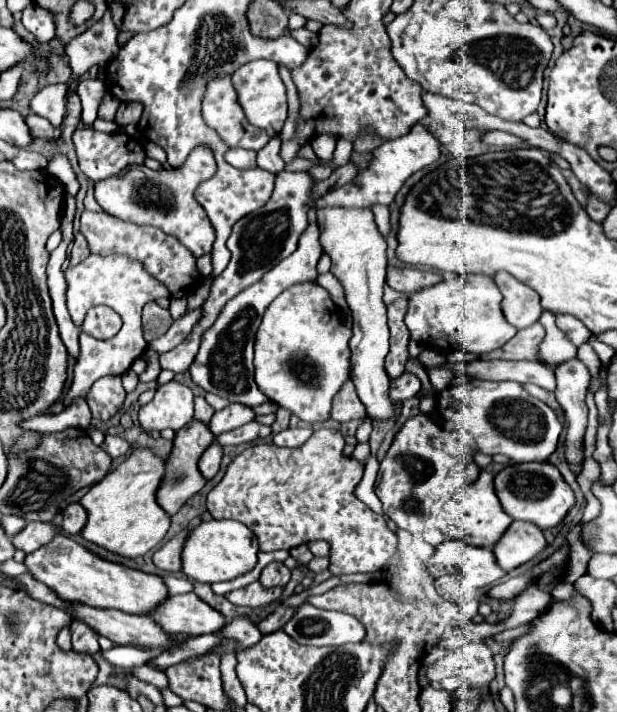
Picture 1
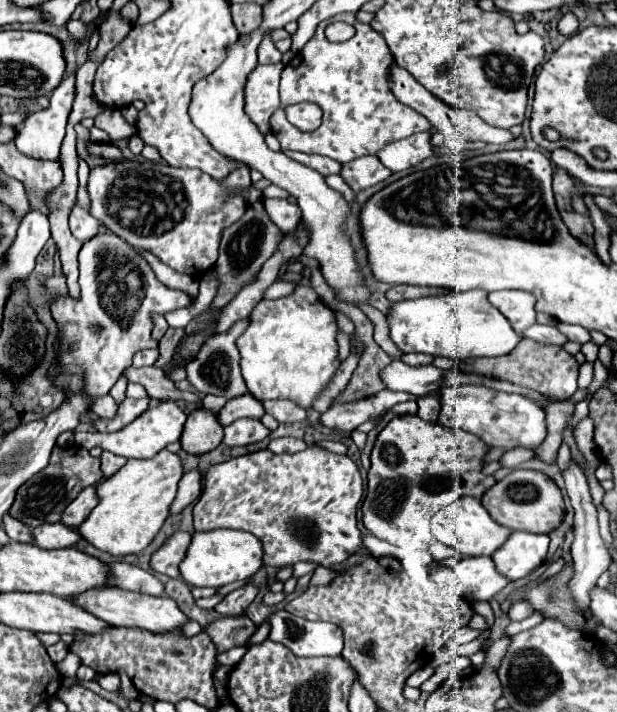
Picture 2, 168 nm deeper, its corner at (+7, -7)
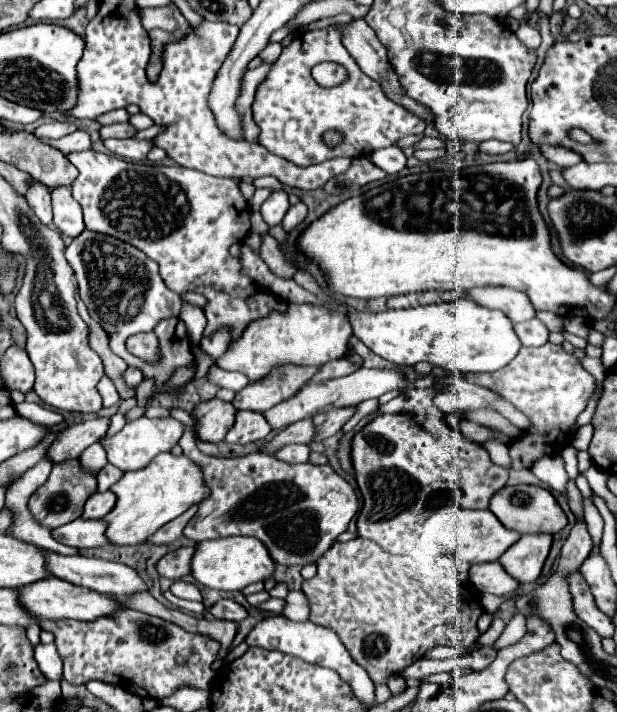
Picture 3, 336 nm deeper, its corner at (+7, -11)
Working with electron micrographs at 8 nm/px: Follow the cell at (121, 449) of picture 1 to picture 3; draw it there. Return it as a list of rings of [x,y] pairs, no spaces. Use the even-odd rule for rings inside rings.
[[[107,464],[99,474],[97,474],[97,482],[99,482],[99,492],[109,490],[119,478],[123,476],[123,472],[119,468],[115,468],[113,464]]]

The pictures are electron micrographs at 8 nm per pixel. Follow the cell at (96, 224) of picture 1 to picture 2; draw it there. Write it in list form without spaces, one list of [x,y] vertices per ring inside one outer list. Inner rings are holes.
[[[73,206],[71,214],[69,214],[69,228],[71,228],[71,232],[77,240],[85,242],[85,240],[95,238],[97,220],[91,214],[87,214],[87,210],[83,210],[79,206]]]

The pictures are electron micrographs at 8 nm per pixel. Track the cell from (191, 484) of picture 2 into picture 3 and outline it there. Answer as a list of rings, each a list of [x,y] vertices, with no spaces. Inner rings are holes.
[[[195,506],[191,512],[185,512],[183,516],[171,520],[171,524],[165,524],[165,526],[163,526],[159,532],[155,532],[155,536],[151,536],[147,542],[151,542],[151,544],[171,544],[171,542],[175,542],[175,540],[181,536],[185,524],[193,518],[195,512],[197,512],[197,506]]]

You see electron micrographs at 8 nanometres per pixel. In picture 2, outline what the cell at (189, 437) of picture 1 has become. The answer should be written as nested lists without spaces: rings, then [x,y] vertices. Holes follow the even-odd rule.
[[[201,408],[189,414],[179,442],[187,454],[199,456],[217,448],[221,444],[221,438],[223,438],[223,428],[215,420],[215,414]]]

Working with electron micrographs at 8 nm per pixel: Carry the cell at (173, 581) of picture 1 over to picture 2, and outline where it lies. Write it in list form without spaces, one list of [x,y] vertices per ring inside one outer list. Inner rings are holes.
[[[115,562],[111,564],[115,568],[115,586],[129,590],[129,592],[141,592],[141,594],[151,594],[151,596],[163,596],[165,586],[149,572],[135,564],[125,564],[125,562]]]

